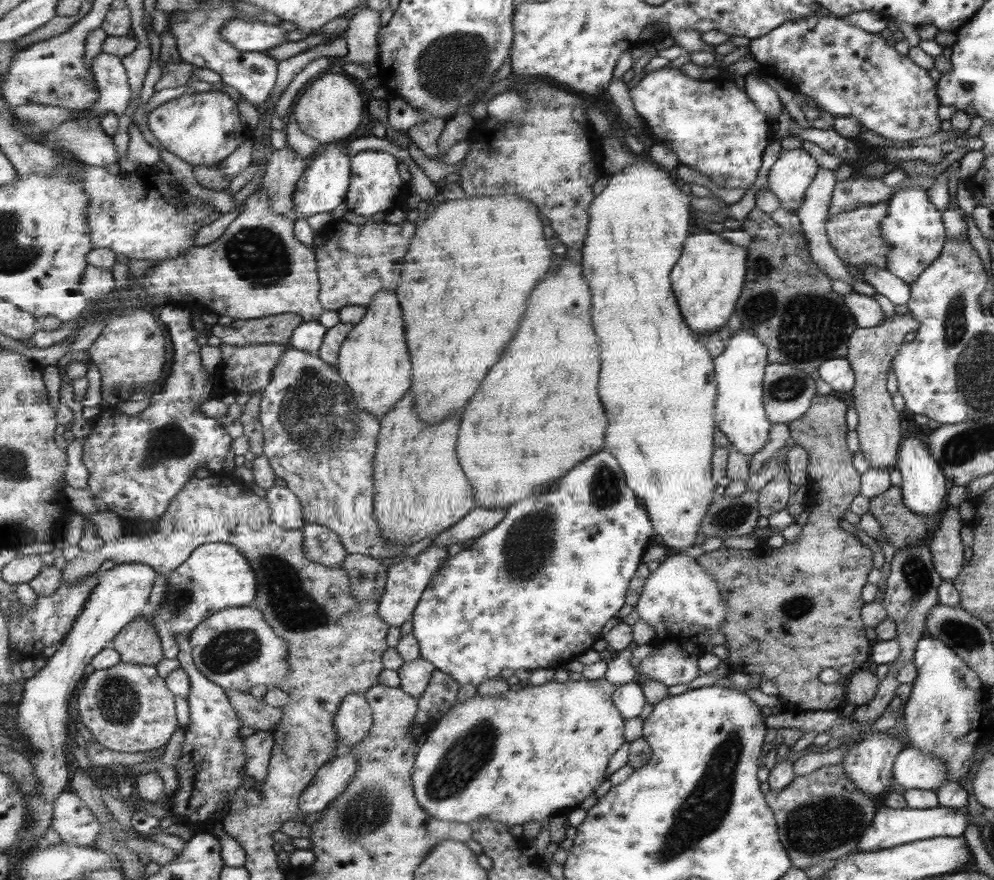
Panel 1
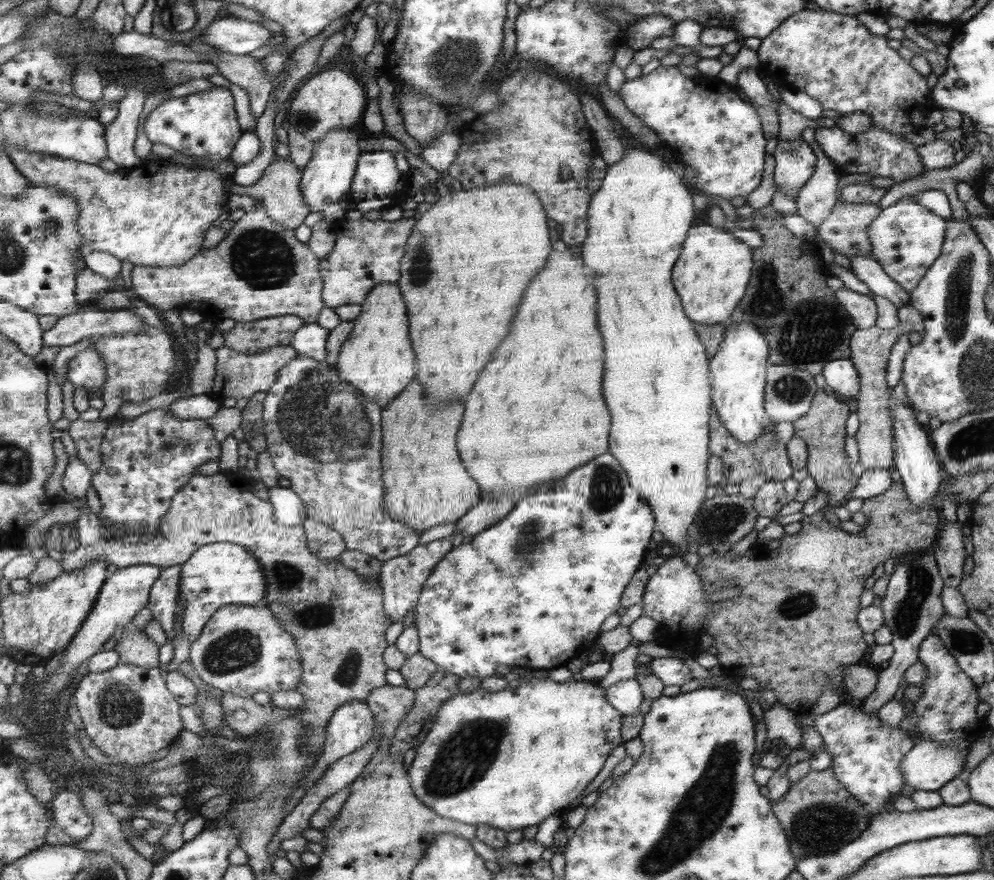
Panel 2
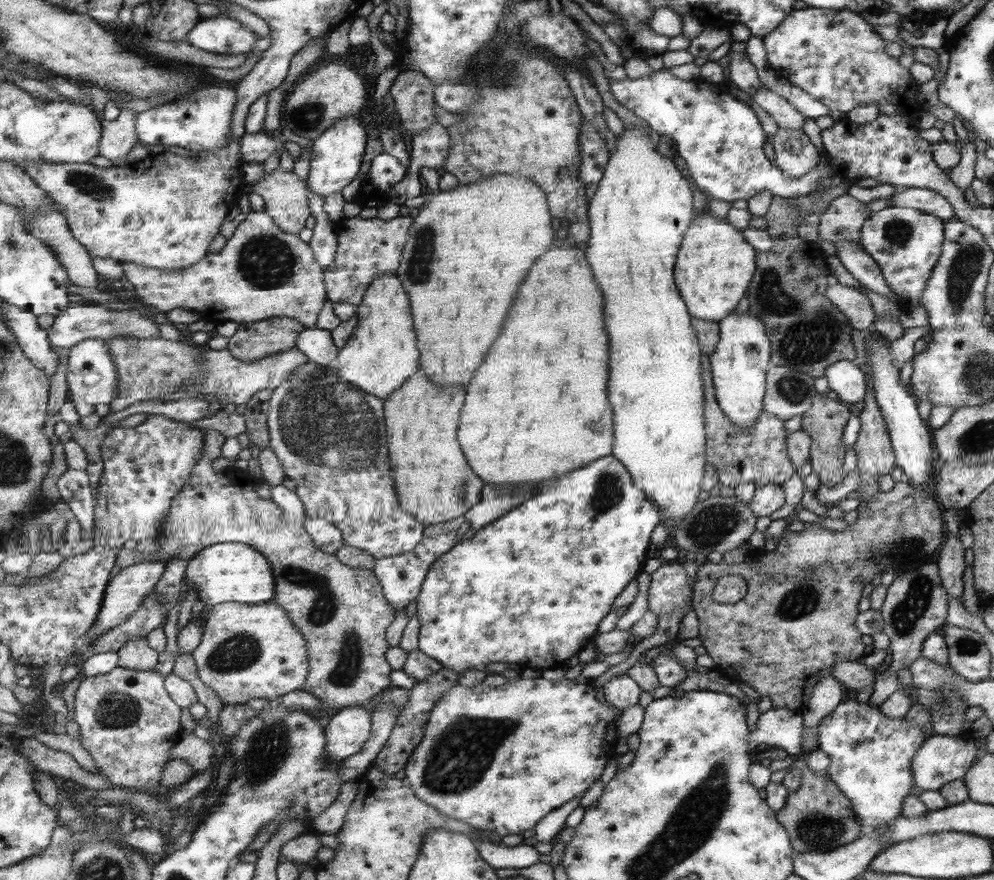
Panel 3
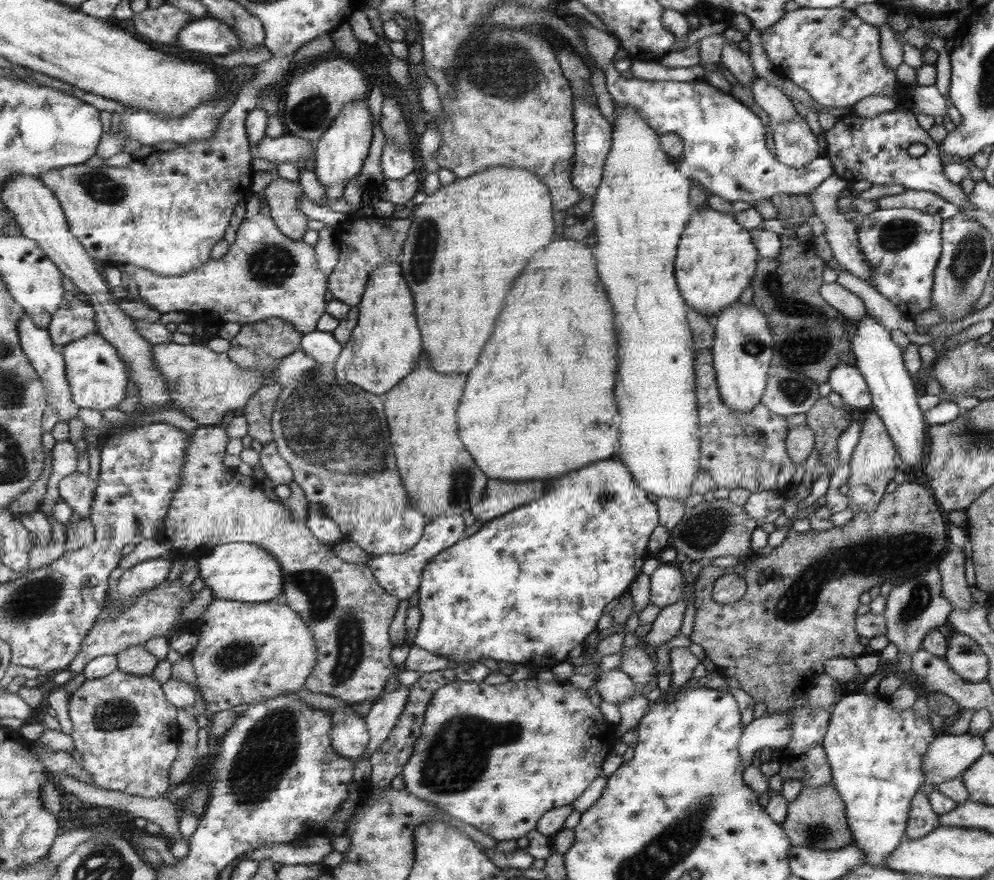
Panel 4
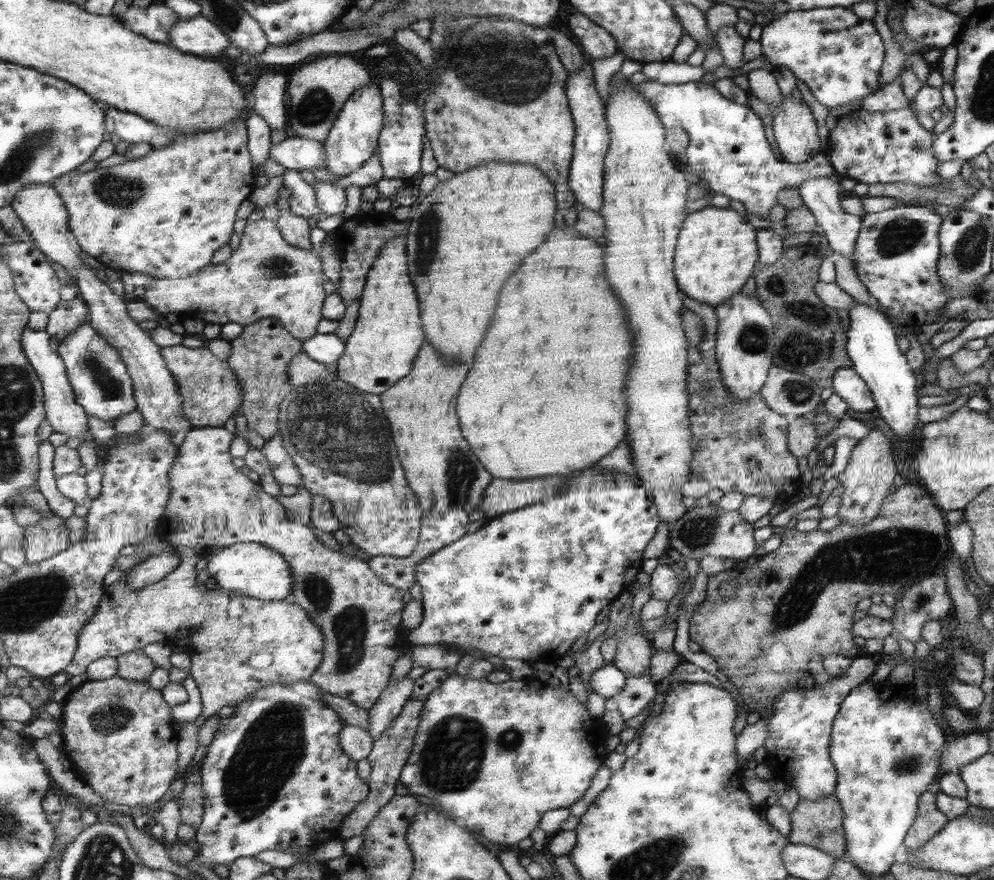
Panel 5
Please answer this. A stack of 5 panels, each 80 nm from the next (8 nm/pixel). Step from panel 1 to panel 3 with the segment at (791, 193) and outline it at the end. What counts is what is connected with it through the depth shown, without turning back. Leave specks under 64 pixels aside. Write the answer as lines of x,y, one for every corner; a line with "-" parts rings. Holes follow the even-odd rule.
778,128
771,144
775,154
775,166
789,178
799,178
818,165
820,154
799,130

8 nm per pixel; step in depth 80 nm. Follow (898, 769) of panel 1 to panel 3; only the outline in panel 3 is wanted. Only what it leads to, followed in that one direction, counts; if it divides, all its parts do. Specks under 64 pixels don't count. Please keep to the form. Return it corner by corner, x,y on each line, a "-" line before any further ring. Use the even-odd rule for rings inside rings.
935,736
928,737
919,747
919,752
914,752
911,760
911,775
915,780
917,791
937,791
955,780
963,778
965,772
975,761
975,739
969,737

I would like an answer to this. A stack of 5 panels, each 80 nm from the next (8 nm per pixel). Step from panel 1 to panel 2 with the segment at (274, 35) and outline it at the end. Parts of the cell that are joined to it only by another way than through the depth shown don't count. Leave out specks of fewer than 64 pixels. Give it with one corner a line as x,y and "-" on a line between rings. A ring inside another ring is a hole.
223,15
216,17
198,36
206,43
234,55
253,54
265,46
275,34
265,25
238,17

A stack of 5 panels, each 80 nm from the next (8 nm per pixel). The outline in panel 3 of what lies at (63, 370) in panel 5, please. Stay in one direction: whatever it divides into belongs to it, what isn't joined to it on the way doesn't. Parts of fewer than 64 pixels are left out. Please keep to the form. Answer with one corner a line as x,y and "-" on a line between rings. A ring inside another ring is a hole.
7,304
3,308
3,317
9,331
17,337
26,356
51,378
56,373
61,356
60,352
56,350
53,352
54,348
49,343
48,331
39,325
38,317
13,304

